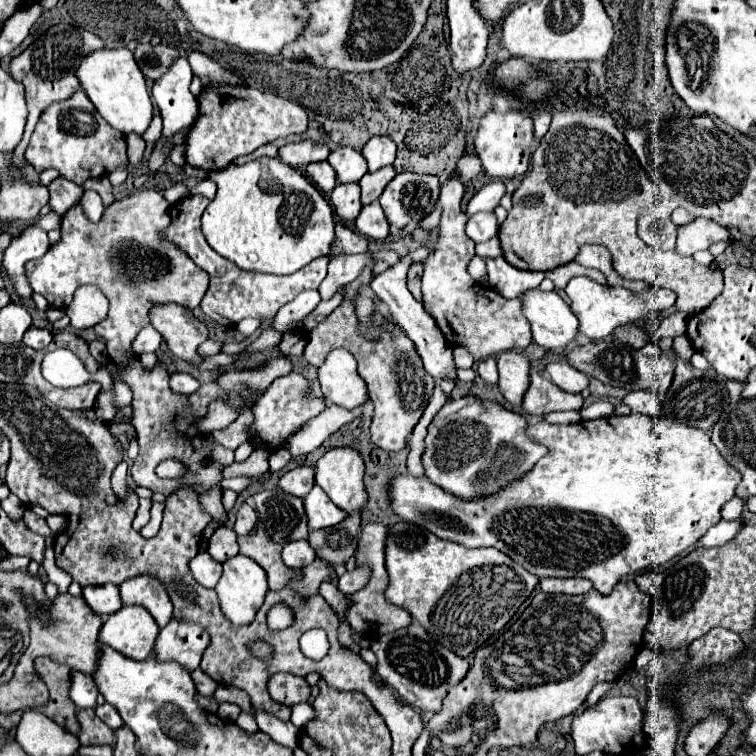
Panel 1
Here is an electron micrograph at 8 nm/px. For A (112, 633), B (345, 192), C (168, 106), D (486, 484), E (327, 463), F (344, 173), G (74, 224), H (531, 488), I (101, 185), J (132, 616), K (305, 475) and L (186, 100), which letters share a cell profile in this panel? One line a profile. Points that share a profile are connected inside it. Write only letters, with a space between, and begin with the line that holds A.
A J
B
C L
D
E
F
G
H
I
K

